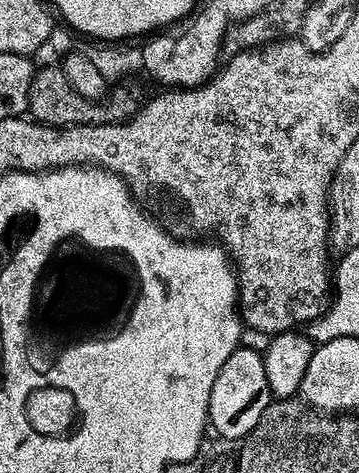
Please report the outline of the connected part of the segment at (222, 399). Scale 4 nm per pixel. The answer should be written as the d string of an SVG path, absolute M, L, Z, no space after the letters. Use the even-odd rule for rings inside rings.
M243 347L236 349L230 355L230 359L226 359L226 363L222 363L222 367L218 371L218 379L214 379L214 387L210 390L208 419L211 432L213 429L218 436L225 437L228 441L237 440L236 442L239 442L247 437L250 431L254 431L254 423L258 423L258 419L262 419L262 411L266 411L266 407L271 405L273 400L270 383L266 383L266 367L262 354Z

